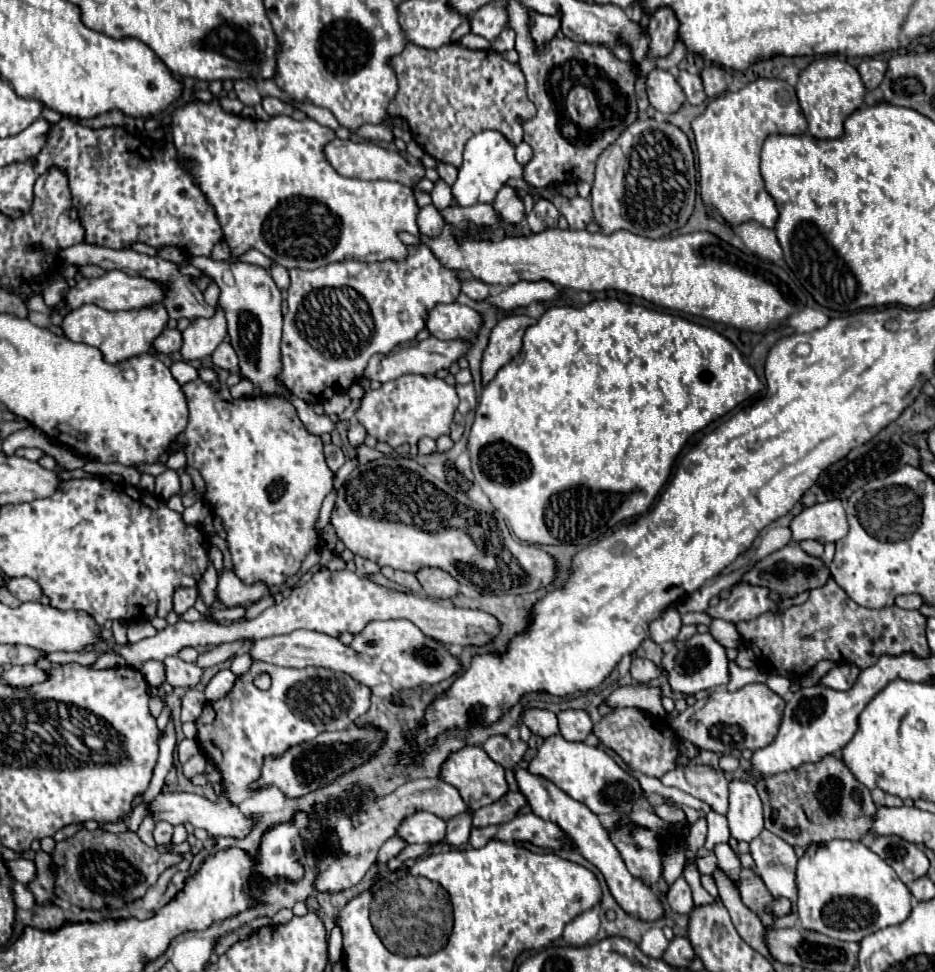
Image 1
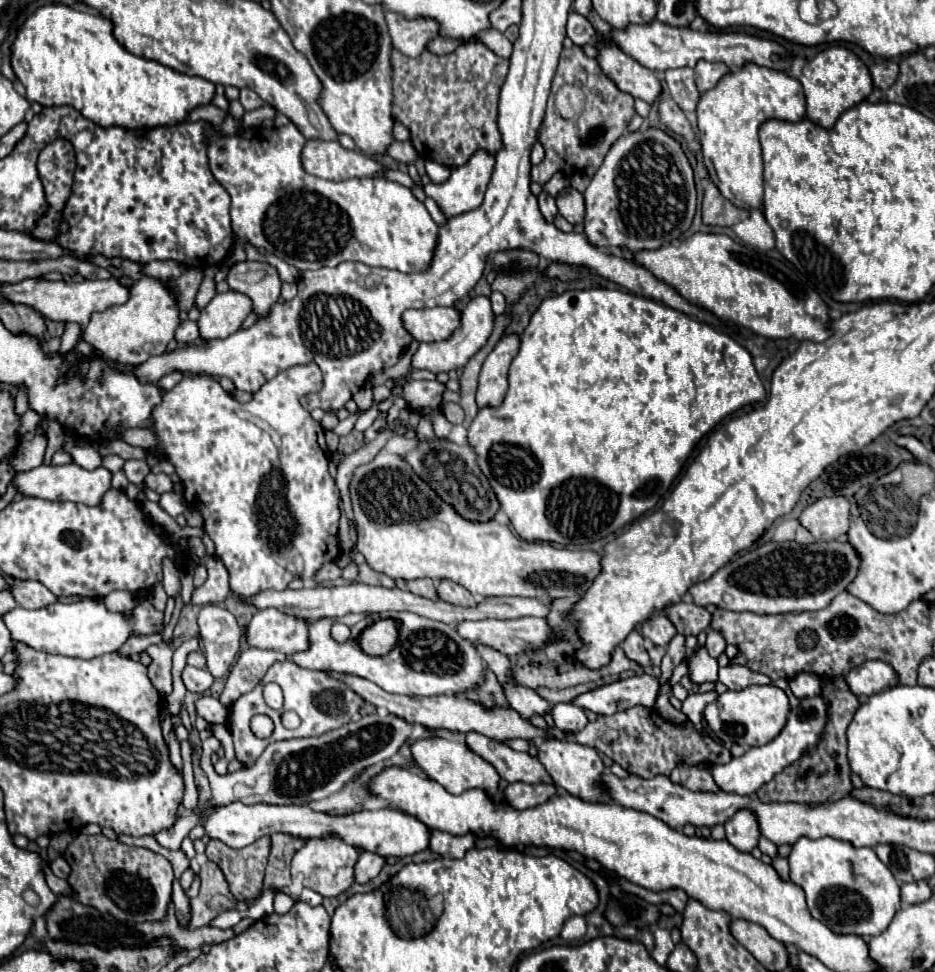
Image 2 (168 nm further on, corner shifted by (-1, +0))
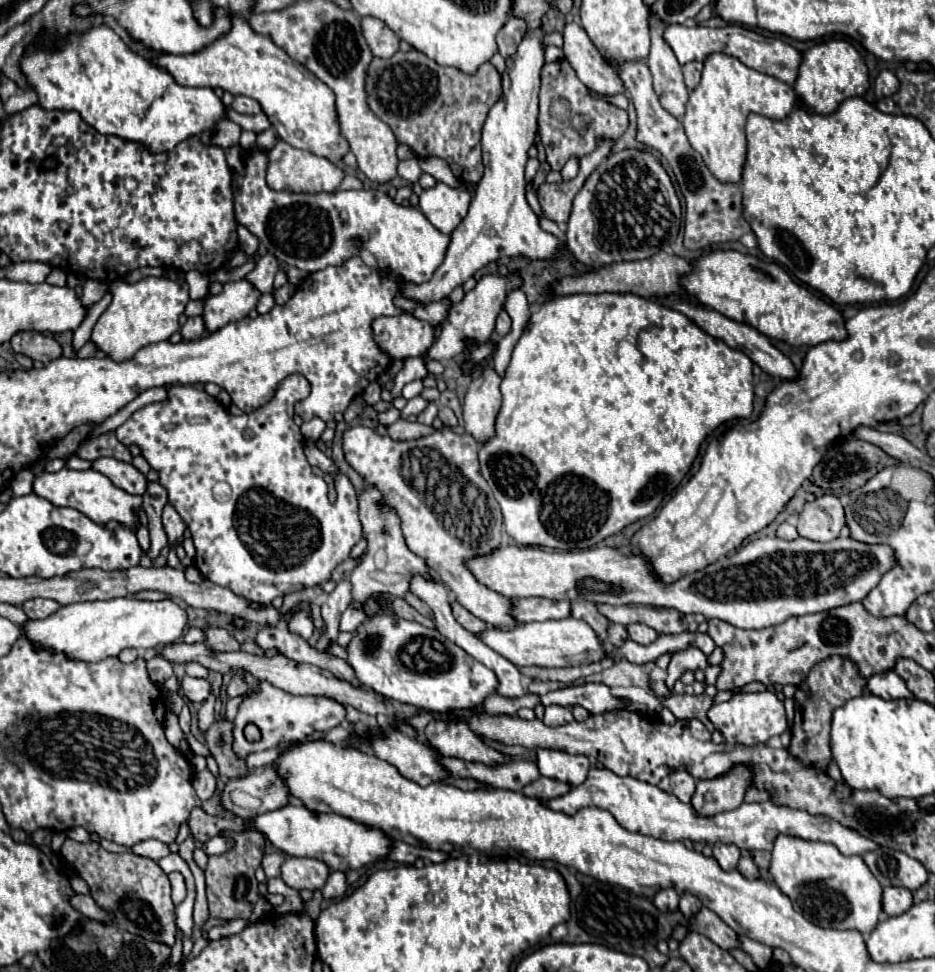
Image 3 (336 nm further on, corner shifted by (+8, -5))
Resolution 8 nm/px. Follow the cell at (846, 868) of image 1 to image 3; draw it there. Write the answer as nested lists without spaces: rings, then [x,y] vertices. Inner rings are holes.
[[[776,837],[774,849],[772,849],[772,865],[770,873],[774,877],[774,883],[790,897],[794,909],[802,913],[810,923],[818,927],[830,927],[830,929],[856,929],[862,935],[870,933],[882,913],[882,887],[878,879],[872,875],[868,865],[860,855],[846,857],[842,855],[834,845],[820,843],[820,841],[804,841],[798,837]]]

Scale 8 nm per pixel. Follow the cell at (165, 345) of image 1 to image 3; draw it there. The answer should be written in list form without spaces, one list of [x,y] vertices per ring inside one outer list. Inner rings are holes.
[[[190,317],[182,327],[180,327],[180,335],[184,341],[192,341],[192,339],[200,339],[206,333],[202,317]]]

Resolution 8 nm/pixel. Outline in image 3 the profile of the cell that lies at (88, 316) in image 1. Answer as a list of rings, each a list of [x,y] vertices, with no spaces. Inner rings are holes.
[[[146,277],[138,283],[114,281],[110,291],[114,299],[96,321],[90,341],[98,347],[98,351],[104,351],[116,363],[132,359],[136,351],[146,345],[168,341],[178,331],[178,317],[190,301],[188,283],[166,277]]]

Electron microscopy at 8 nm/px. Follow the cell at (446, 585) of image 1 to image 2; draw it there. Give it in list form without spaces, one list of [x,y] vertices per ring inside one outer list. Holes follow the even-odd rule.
[[[443,580],[437,586],[437,594],[439,594],[441,600],[445,600],[449,604],[455,604],[455,606],[475,606],[473,594],[467,592],[463,586],[451,582],[451,580]]]

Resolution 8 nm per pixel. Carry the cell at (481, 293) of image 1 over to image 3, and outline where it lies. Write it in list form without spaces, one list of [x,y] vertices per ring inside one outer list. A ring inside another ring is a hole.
[[[500,311],[498,319],[496,319],[496,335],[504,337],[504,335],[510,331],[510,325],[512,325],[512,321],[510,321],[508,313],[506,313],[506,311]]]

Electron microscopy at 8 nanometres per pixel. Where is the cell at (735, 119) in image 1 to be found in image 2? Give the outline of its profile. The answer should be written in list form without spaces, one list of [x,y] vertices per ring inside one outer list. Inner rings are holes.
[[[747,62],[739,72],[727,72],[713,90],[701,94],[695,112],[705,166],[721,194],[735,206],[761,208],[763,160],[757,130],[769,118],[785,122],[799,122],[805,118],[801,82],[785,72]]]

